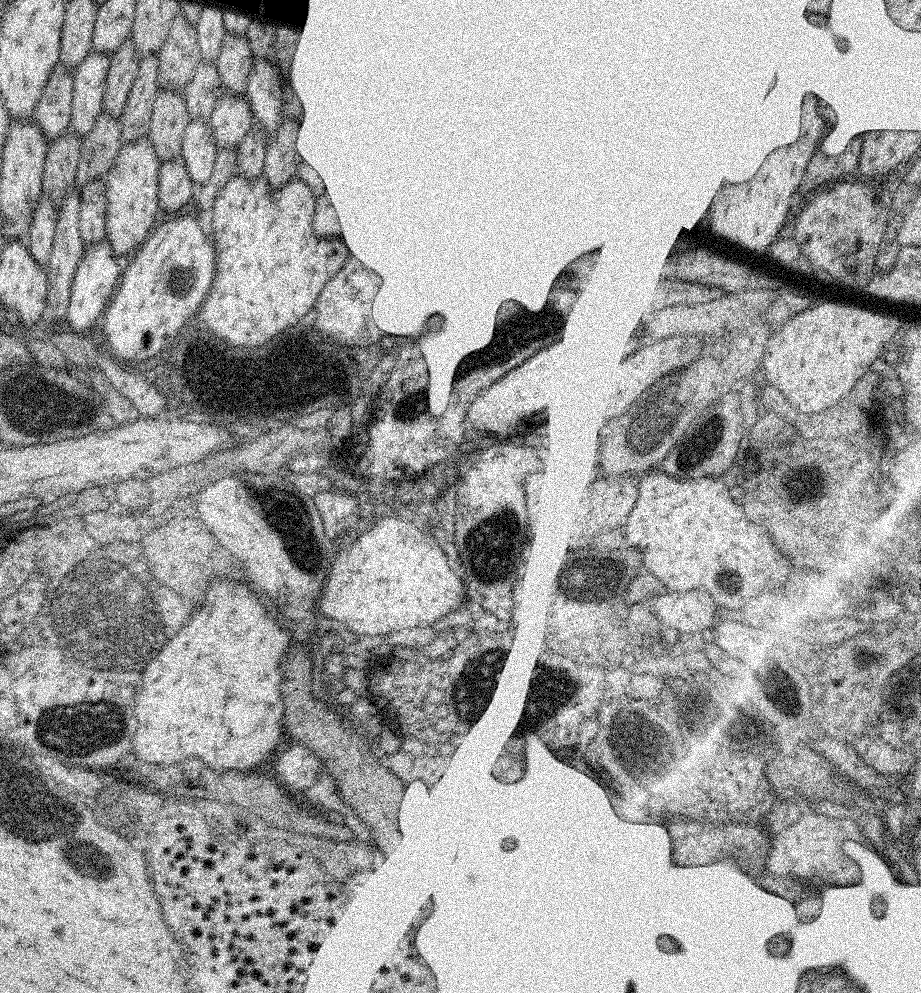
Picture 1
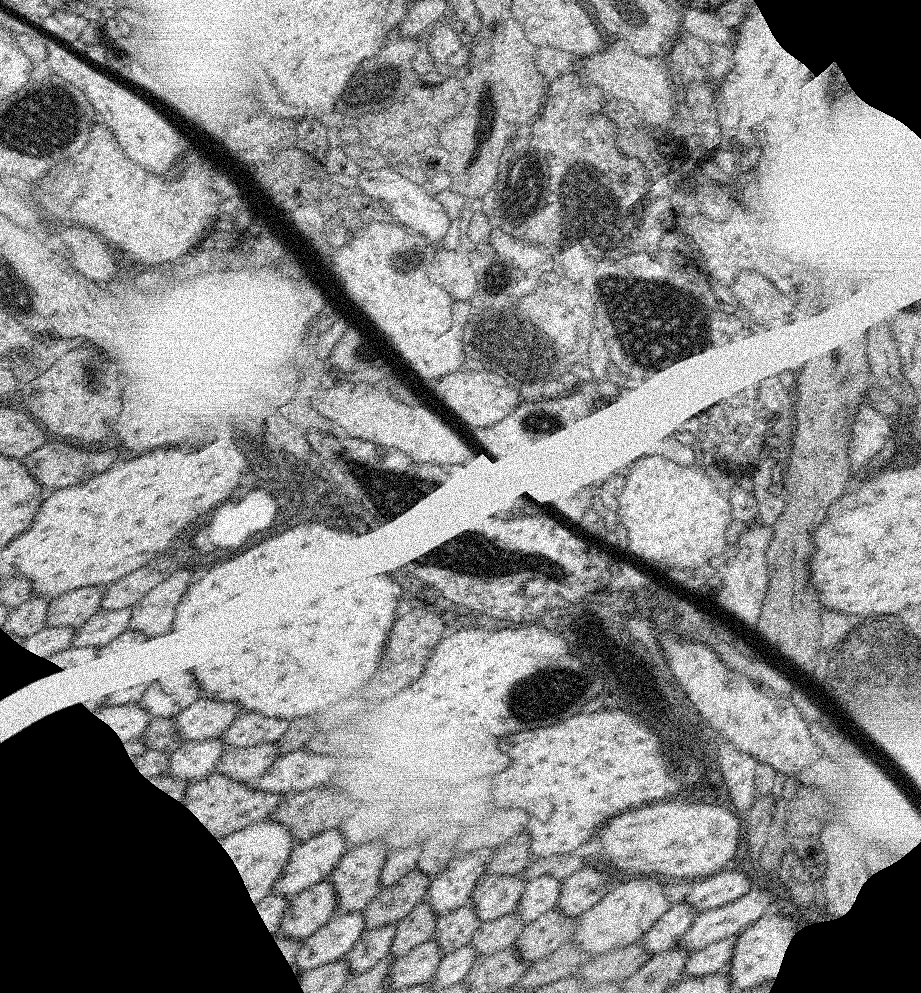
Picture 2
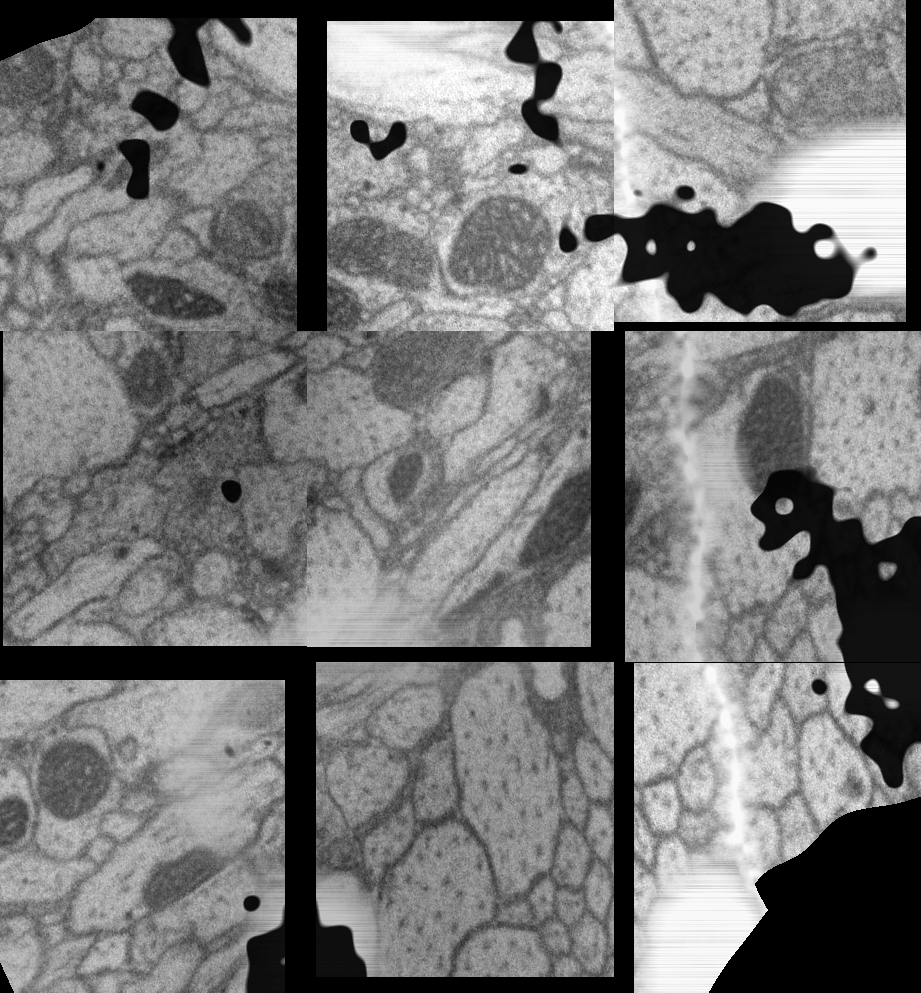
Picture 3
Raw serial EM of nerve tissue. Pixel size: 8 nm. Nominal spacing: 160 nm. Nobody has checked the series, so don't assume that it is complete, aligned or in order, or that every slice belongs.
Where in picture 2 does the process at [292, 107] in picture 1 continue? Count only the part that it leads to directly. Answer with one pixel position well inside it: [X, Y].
[439, 849]

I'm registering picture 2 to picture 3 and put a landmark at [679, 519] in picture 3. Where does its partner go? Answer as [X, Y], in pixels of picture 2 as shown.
[477, 613]

